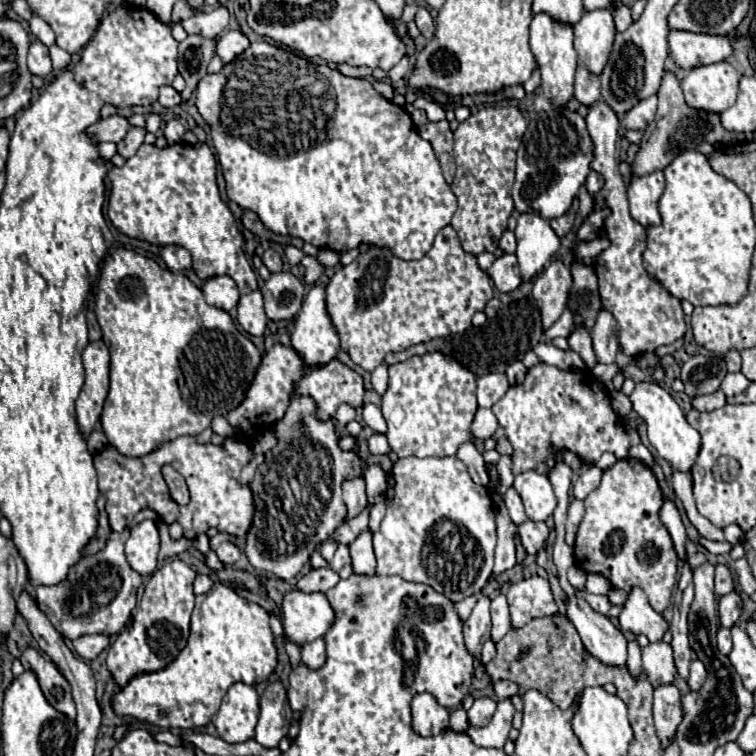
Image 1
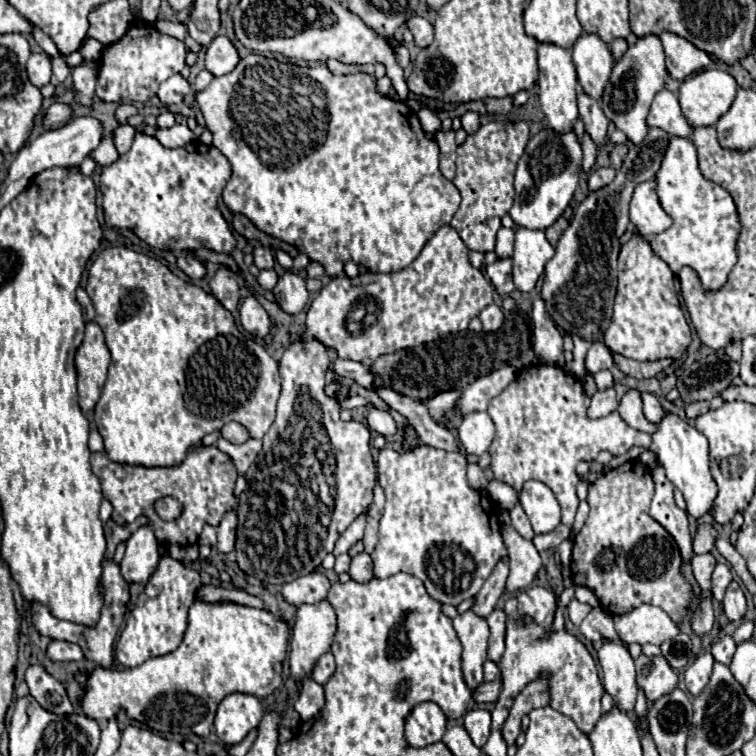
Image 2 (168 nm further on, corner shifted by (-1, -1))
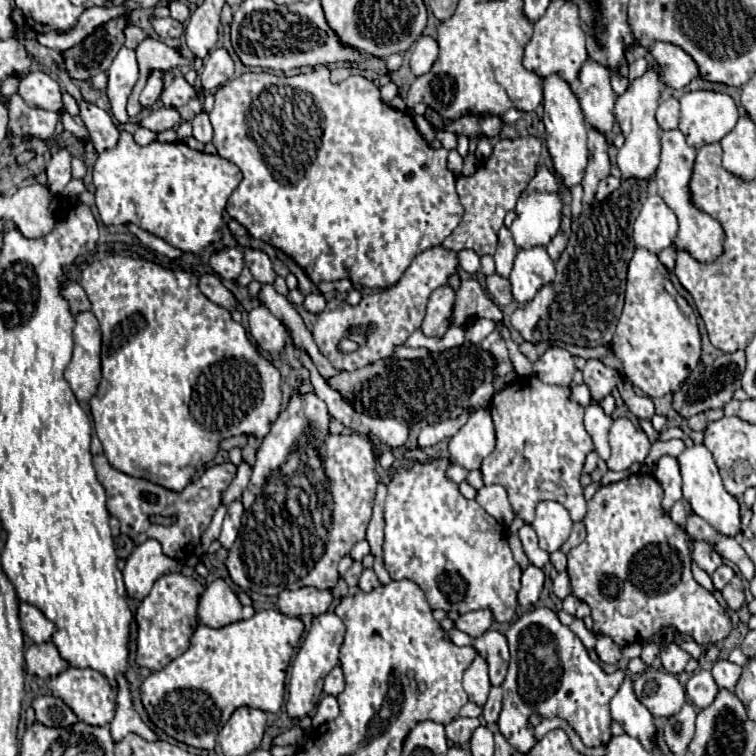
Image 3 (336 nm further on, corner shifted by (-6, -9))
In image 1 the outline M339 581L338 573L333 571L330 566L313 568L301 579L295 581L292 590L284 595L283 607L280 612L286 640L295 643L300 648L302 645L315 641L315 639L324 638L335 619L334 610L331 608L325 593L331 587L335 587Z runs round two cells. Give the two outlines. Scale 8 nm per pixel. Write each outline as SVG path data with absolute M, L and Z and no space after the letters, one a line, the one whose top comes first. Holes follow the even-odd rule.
M330 566L313 568L301 579L295 581L294 588L296 591L303 591L303 593L326 593L331 587L335 587L339 581L338 573L333 571Z
M293 587L284 595L280 612L284 636L300 648L324 638L335 614L325 593L303 593Z

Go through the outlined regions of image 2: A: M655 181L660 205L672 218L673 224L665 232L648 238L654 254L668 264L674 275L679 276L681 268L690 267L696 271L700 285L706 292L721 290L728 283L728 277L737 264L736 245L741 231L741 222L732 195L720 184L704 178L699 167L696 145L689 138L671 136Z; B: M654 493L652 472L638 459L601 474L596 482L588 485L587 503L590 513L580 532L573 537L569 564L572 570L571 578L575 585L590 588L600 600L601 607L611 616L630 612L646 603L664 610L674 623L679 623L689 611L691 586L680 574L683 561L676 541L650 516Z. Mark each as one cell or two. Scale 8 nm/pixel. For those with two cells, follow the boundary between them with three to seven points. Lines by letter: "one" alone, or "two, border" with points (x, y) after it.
A: one
B: one

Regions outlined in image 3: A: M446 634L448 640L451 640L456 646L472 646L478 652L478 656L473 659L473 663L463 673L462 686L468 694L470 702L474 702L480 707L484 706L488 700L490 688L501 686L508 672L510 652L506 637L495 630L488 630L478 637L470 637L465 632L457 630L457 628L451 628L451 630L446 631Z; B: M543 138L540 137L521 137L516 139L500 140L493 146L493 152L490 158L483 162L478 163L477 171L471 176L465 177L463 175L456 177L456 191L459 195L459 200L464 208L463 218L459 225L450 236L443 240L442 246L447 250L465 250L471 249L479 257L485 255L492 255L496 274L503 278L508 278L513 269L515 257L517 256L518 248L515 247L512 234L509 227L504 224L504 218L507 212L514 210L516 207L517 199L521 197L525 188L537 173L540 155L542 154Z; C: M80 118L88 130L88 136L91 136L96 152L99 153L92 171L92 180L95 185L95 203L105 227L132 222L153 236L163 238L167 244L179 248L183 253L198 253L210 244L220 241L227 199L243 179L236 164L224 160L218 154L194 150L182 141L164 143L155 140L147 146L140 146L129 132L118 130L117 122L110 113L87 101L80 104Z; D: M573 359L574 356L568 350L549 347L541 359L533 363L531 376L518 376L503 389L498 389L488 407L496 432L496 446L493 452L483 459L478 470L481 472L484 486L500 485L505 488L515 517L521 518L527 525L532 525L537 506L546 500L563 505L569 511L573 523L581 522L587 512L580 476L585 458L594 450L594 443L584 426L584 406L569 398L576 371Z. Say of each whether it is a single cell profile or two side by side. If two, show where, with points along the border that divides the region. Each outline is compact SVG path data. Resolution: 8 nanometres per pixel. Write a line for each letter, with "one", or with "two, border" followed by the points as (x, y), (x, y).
A: two, border (478, 655), (486, 664), (489, 683), (492, 686)
B: two, border (504, 224), (498, 230), (497, 243), (493, 255)
C: two, border (120, 132), (116, 144), (99, 153)
D: two, border (531, 375), (536, 375), (546, 383), (569, 387)

